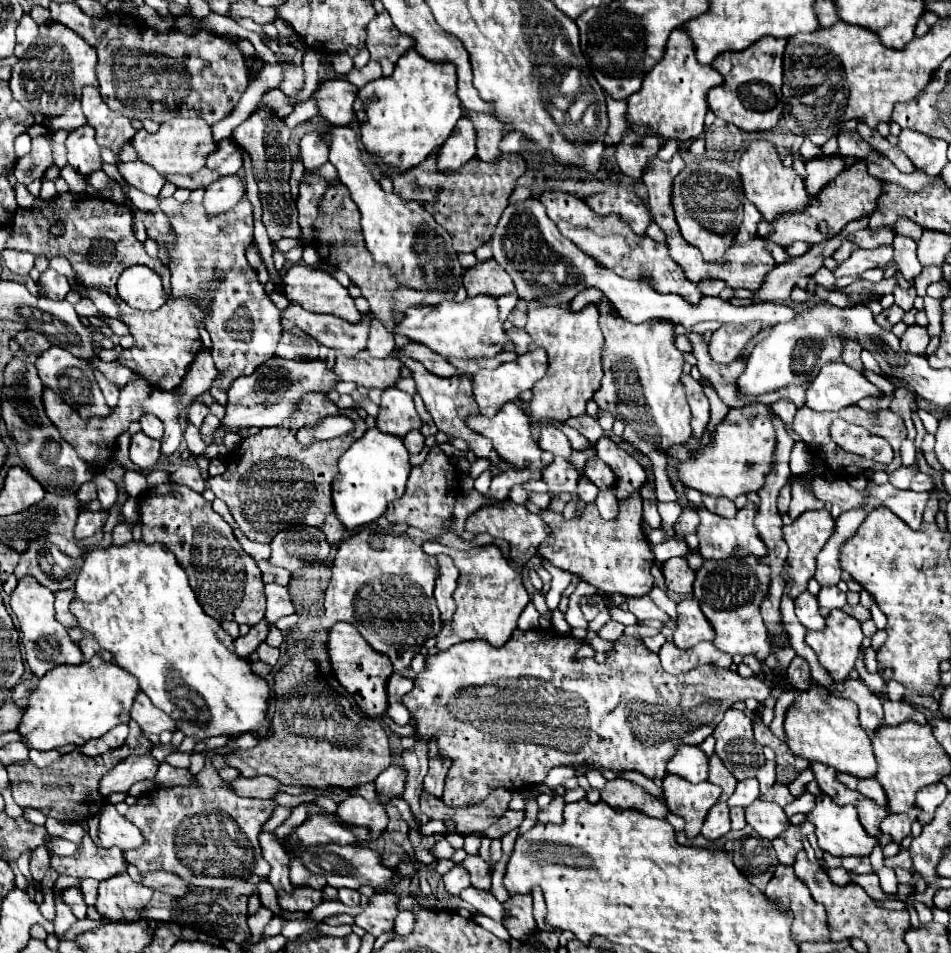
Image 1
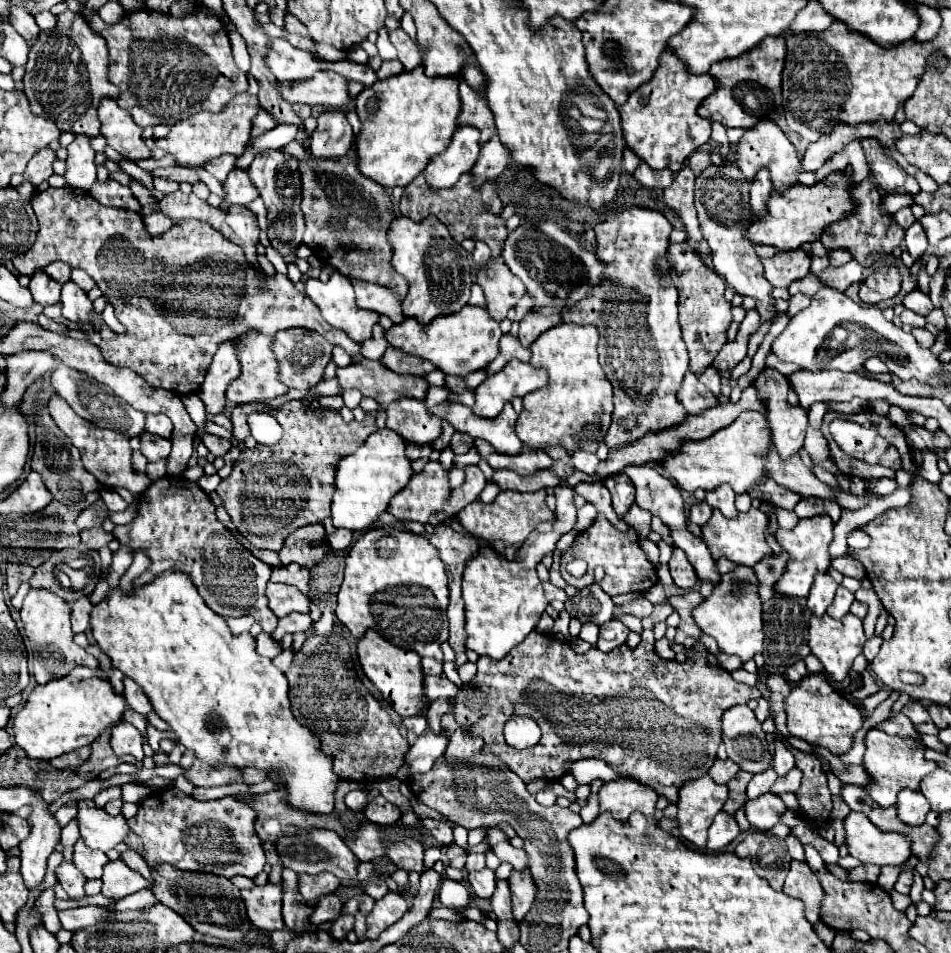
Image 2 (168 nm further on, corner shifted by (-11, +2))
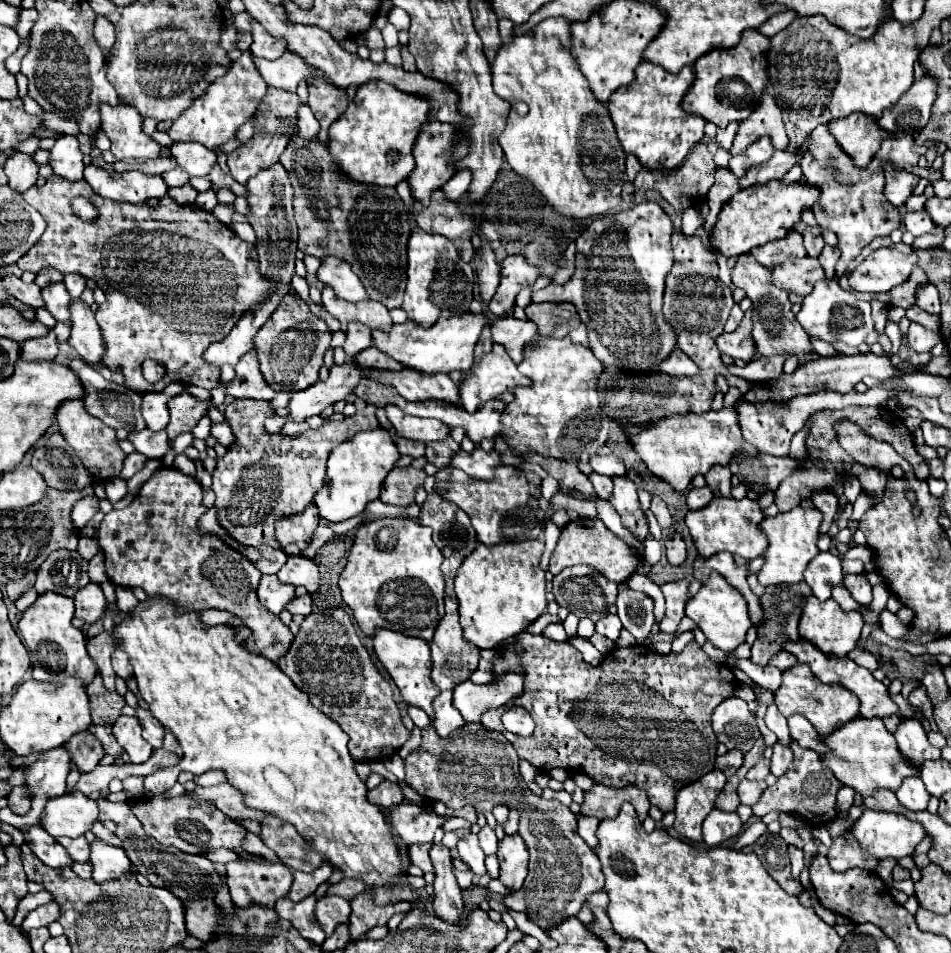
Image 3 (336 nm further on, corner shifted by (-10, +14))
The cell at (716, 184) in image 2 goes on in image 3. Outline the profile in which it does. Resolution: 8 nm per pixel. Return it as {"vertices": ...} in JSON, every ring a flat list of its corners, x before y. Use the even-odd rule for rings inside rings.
{"vertices":[[744,254,744,256,738,256,736,266,732,268,732,282,734,282,734,286,742,288,746,292,746,296,752,300,752,310,754,310,754,314,752,314,752,320,754,320,752,338,756,340,758,352,762,356,796,354,800,364,808,362,810,360,808,354,812,352,812,344,808,340,808,334,796,322,792,310,790,310,788,294,782,288,776,288,776,284,772,284,772,272,768,272,768,268,758,264,752,254]]}

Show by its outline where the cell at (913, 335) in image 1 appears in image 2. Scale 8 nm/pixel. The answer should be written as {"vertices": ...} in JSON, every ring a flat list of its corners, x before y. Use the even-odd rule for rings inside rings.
{"vertices":[[913,328,913,336,915,336,915,340,917,340,917,344,921,348,931,348,933,342,935,342,933,334,929,330,925,330,925,328]]}

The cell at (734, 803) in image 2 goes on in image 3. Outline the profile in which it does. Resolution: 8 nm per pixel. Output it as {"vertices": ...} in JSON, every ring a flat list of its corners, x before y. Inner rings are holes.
{"vertices":[[720,792,720,796,716,798,716,808,724,810,724,812,734,812,738,808,740,800,736,796,736,792]]}

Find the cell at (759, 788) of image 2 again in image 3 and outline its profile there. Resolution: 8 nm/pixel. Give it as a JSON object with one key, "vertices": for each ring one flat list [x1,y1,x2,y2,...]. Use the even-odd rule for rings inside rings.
{"vertices":[[760,758,760,762,748,770,746,778,748,780,764,780,768,774,770,774,770,760]]}

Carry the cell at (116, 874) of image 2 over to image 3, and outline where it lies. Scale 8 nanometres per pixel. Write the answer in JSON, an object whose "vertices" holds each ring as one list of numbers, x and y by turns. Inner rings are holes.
{"vertices":[[100,840,92,842,90,848,92,848,90,862,94,866,92,880,96,884,102,884,106,880,116,880,116,878,132,872,132,862,128,860,128,856,126,856,126,852,122,848,108,846,108,844,100,842]]}

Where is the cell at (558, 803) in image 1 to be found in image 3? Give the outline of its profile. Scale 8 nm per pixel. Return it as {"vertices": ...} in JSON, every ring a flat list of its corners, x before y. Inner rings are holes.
{"vertices":[[466,724,448,738,440,738,430,726,422,730,422,736,420,748,406,758,406,772,412,772,410,788,428,784,428,798,444,802,452,810,474,806,476,812,486,814,488,808,504,804,520,814,518,834,530,852,530,866,524,886,520,892,506,894,504,906,524,912,542,930,576,916,586,898,604,886,598,856,576,834,576,814,562,802,546,800,528,790,518,770,520,758,504,734,486,730,482,724]]}

